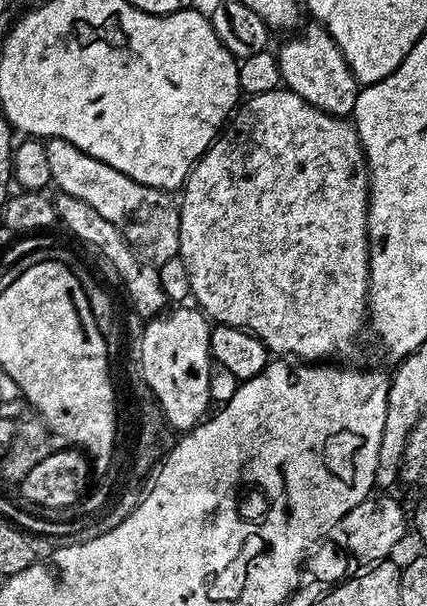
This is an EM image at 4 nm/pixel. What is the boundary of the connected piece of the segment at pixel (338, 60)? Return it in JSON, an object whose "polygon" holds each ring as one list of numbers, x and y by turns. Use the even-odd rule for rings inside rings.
{"polygon":[[316,23,309,26,301,37,290,38,278,49,281,82,291,93,306,99,306,103,331,113,333,117,347,118,354,111,361,86,327,29]]}

